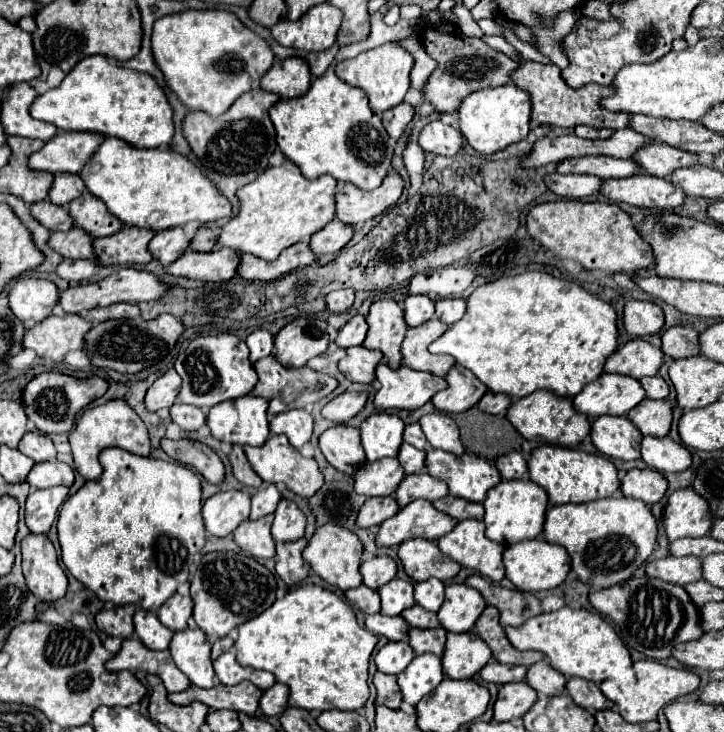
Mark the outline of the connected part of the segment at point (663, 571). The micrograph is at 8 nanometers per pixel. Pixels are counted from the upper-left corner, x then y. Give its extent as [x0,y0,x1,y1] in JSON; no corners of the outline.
[646,556,702,586]

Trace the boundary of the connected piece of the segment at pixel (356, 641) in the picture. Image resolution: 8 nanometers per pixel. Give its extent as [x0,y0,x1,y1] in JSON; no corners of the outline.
[234,584,376,712]

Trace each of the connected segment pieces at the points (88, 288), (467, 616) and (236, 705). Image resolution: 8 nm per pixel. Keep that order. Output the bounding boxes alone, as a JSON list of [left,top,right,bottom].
[[58,268,164,314],[438,584,486,632],[168,682,262,716]]

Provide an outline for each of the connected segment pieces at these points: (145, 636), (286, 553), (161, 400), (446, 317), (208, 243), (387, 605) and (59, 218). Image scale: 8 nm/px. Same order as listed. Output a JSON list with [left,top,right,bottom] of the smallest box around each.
[[134,608,174,650],[276,538,310,586],[146,370,182,412],[436,298,466,324],[188,226,216,252],[380,578,414,616],[30,200,70,232]]

